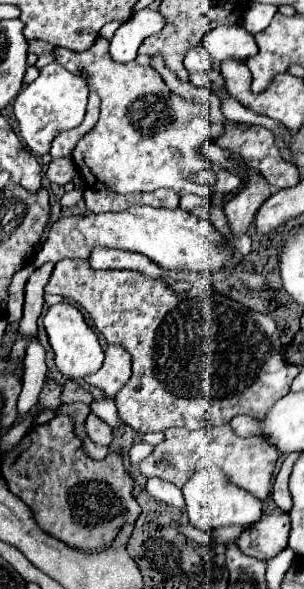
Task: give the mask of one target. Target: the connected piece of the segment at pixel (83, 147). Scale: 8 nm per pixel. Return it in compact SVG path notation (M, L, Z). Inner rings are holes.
M98 38L96 44L82 54L56 48L56 62L74 74L80 74L78 68L84 68L90 76L90 86L102 100L98 124L76 144L74 150L74 164L84 176L88 188L114 190L118 194L172 188L180 196L198 194L204 198L216 192L234 194L238 190L240 182L230 172L216 174L218 182L212 190L188 180L190 174L210 166L202 156L200 146L216 142L224 132L224 126L212 124L202 114L202 106L194 100L186 100L178 94L170 100L172 92L154 68L142 68L136 62L118 64L110 60L108 40L104 38Z

